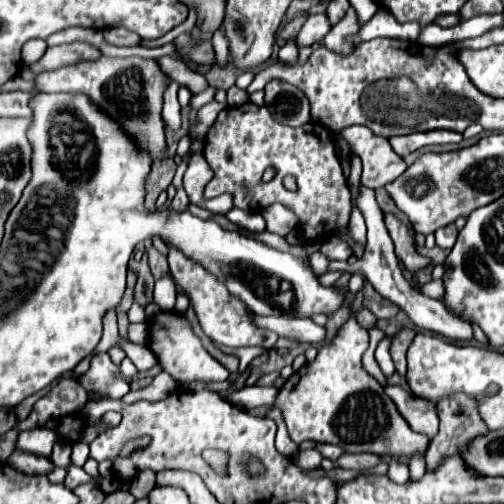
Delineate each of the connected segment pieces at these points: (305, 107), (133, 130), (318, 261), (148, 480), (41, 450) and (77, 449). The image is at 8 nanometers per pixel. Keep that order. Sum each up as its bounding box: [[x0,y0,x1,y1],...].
[[264,80,310,126],[36,56,166,158],[310,252,328,274],[130,470,156,500],[18,428,56,456],[71,442,89,467]]

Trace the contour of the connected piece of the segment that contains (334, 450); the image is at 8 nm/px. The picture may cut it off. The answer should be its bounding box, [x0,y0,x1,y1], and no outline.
[316,444,344,460]

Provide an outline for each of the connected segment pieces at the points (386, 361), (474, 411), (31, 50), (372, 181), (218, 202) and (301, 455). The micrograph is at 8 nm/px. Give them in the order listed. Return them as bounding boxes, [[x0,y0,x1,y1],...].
[[376,338,394,378],[426,394,488,470],[22,40,46,64],[342,126,408,188],[202,194,234,212],[294,448,322,470]]

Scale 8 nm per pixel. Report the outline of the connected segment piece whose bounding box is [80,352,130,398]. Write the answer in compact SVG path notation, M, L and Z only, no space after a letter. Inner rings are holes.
M98 354L92 358L90 370L80 378L80 384L88 390L88 392L96 392L98 396L104 398L122 398L124 394L128 394L130 386L124 380L116 378L116 372L120 368L114 366L114 362L110 360L110 356Z

